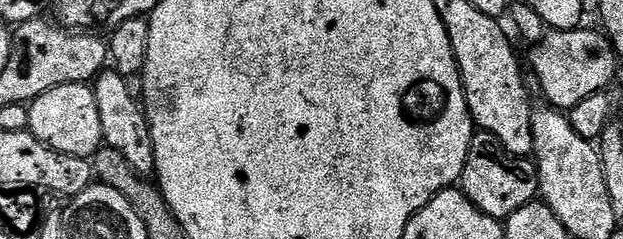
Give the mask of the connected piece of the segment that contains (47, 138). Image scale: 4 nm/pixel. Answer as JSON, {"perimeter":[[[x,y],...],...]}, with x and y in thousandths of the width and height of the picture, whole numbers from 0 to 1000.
{"perimeter":[[[143,351],[88,360],[88,377],[75,377],[75,393],[56,410],[45,456],[45,552],[82,628],[148,661],[154,653],[157,619],[164,615],[159,444],[152,444],[152,393]]]}

